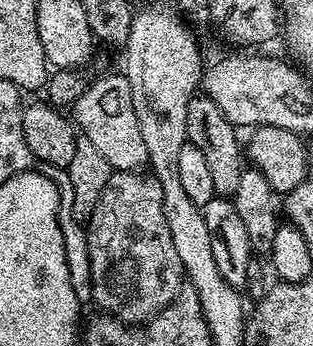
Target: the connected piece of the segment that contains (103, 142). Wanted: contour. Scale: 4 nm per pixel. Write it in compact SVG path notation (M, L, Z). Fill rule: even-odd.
M123 72L107 74L83 91L80 89L73 109L74 125L81 131L82 137L93 140L93 145L101 151L105 160L109 160L112 168L139 170L148 165L145 140L141 140L141 124L137 124L137 111L133 108L129 80Z

